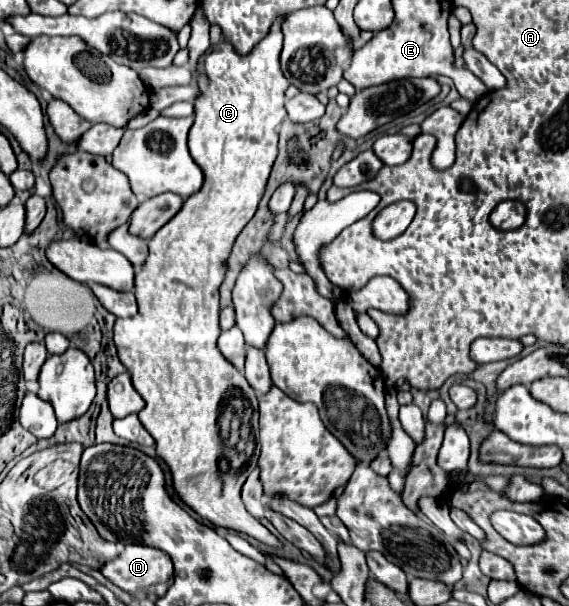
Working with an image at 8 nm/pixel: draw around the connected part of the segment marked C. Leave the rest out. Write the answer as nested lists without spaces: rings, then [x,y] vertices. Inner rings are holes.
[[[284,17],[274,19],[268,35],[252,47],[250,53],[240,55],[234,45],[222,39],[216,45],[210,45],[200,58],[194,71],[194,79],[200,93],[194,99],[194,125],[188,133],[188,149],[192,159],[204,173],[204,185],[200,191],[190,195],[182,211],[148,241],[150,255],[146,263],[136,273],[134,295],[138,301],[138,313],[130,319],[116,319],[114,323],[114,343],[122,365],[132,377],[134,389],[146,401],[146,407],[138,413],[138,419],[150,431],[156,441],[156,455],[168,465],[172,473],[172,487],[178,497],[196,511],[204,521],[214,527],[224,527],[242,535],[248,535],[272,549],[280,549],[282,541],[272,535],[258,519],[254,519],[242,499],[240,489],[258,463],[261,447],[258,445],[258,400],[254,389],[248,385],[244,375],[232,367],[218,351],[216,339],[220,335],[218,327],[218,287],[224,277],[224,261],[230,253],[230,247],[242,227],[256,213],[258,201],[264,195],[264,187],[278,155],[278,133],[276,125],[284,119],[284,93],[290,83],[280,69],[280,51],[282,51],[282,21]],[[232,391],[240,391],[254,410],[251,418],[252,433],[256,443],[255,451],[246,467],[238,461],[238,469],[228,471],[220,467],[220,455],[224,449],[222,439],[218,439],[218,415],[222,413],[222,403],[230,397]]]

